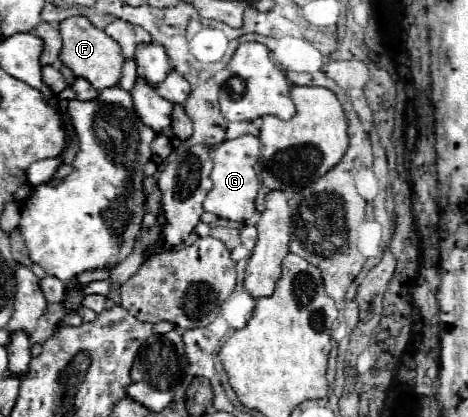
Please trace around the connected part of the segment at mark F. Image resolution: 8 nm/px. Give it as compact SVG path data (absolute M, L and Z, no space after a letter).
M74 16L74 18L66 18L64 22L60 22L60 34L64 40L64 46L60 52L62 64L66 64L76 76L86 78L96 90L118 86L124 56L120 54L120 46L110 36L106 36L104 30L94 28L82 16Z

